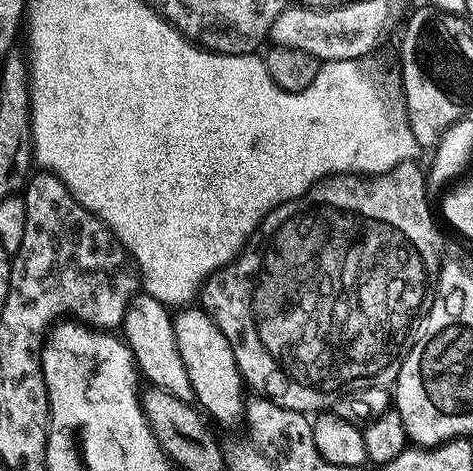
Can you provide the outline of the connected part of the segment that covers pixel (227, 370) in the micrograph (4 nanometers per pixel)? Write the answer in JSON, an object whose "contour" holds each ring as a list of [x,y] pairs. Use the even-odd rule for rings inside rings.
{"contour":[[[196,306],[181,307],[172,318],[174,338],[178,338],[178,354],[182,354],[182,362],[186,362],[186,374],[190,374],[192,395],[195,403],[209,417],[212,415],[226,424],[232,424],[244,408],[245,389],[242,387],[240,367],[236,365],[234,350],[226,334],[222,334],[216,321],[203,307],[192,307]]]}

